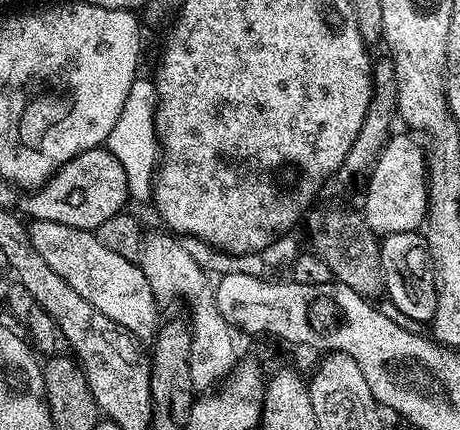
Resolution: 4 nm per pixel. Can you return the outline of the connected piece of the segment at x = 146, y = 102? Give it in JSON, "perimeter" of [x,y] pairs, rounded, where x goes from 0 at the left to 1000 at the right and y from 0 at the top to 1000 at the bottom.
{"perimeter":[[[300,179],[283,202],[274,242],[265,249],[254,286],[239,305],[228,340],[257,370],[274,398],[278,451],[291,465],[324,470],[339,388],[346,381],[346,328],[339,314],[341,207],[333,186]]]}

